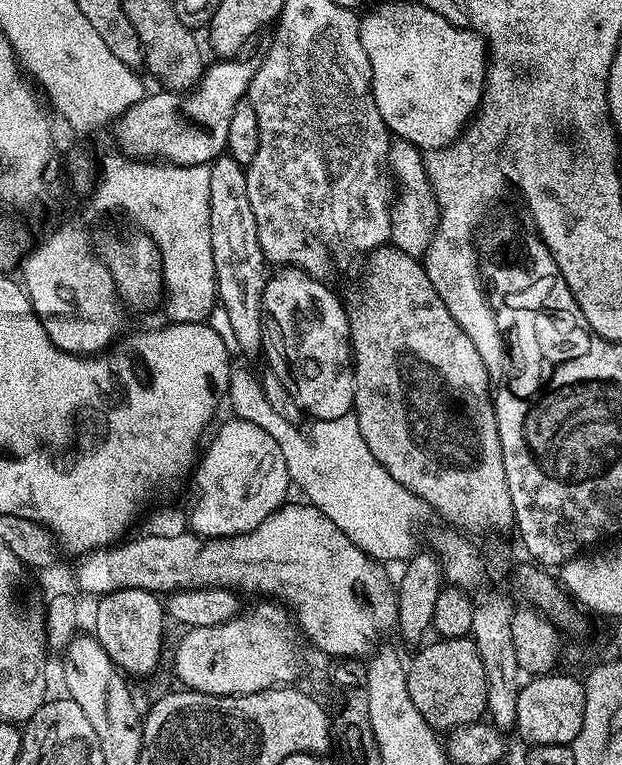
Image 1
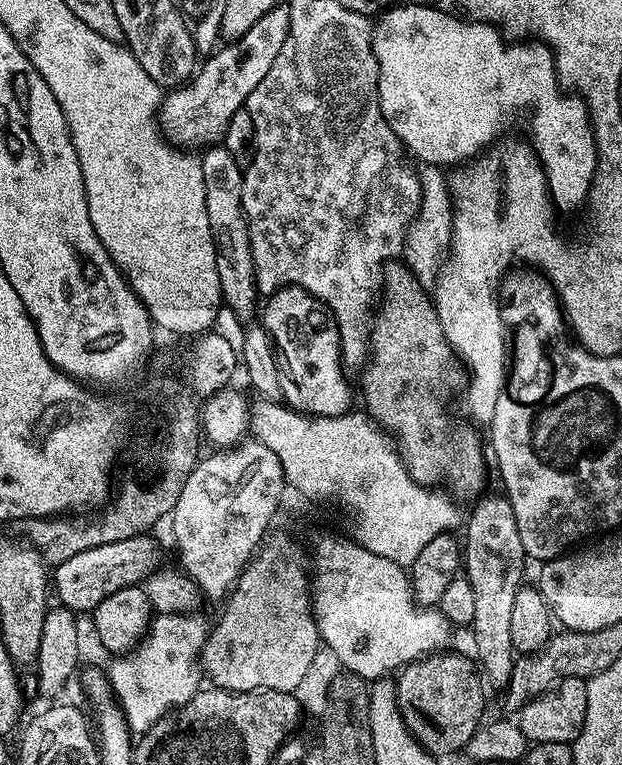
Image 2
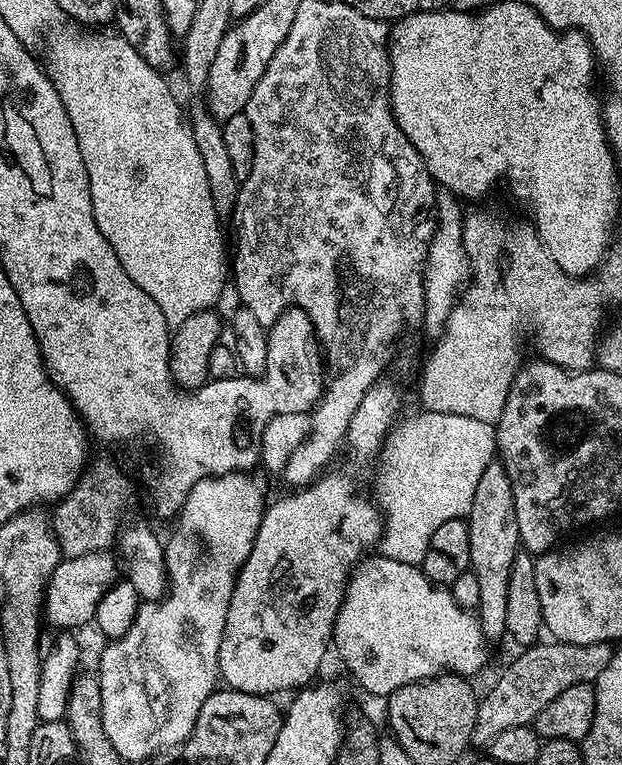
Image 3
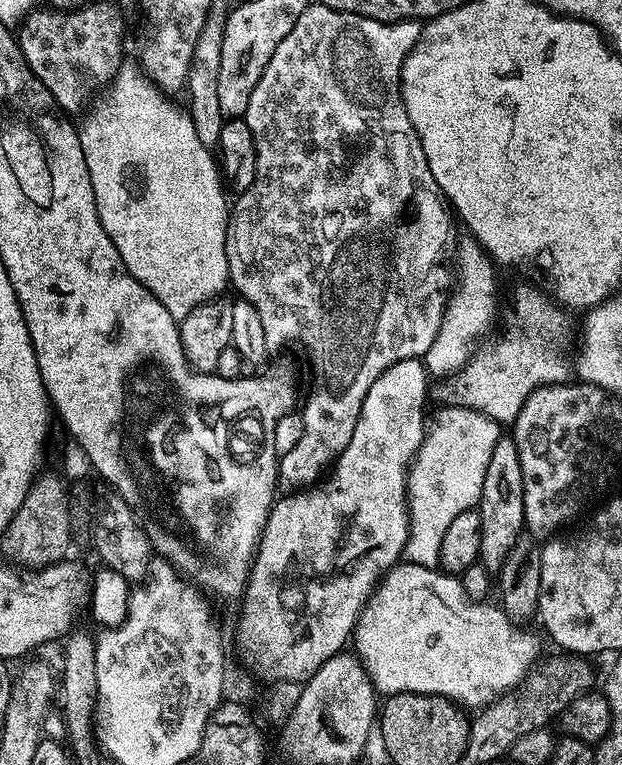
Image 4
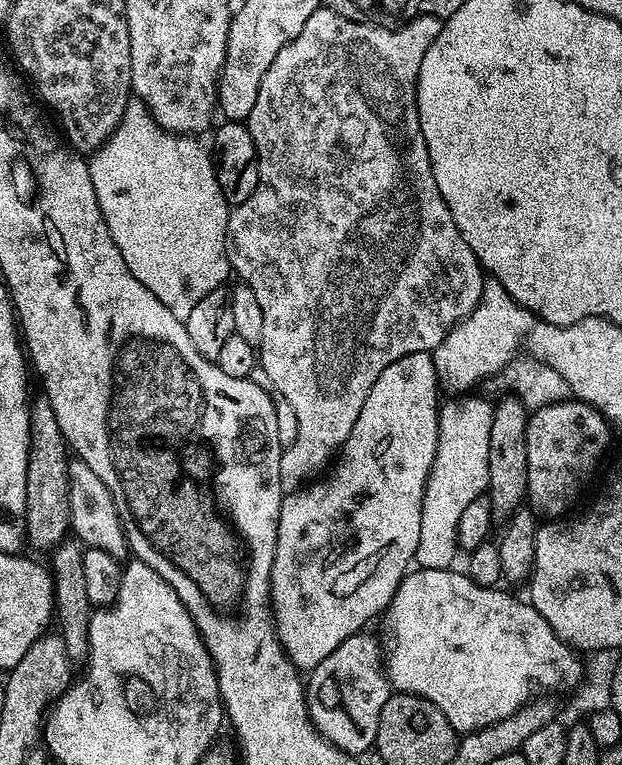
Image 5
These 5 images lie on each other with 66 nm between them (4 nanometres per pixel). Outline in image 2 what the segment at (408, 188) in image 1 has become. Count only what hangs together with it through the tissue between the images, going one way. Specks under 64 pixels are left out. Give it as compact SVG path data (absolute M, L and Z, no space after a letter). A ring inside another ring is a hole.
M420 164L418 175L420 178L420 208L416 212L416 217L408 226L408 231L404 233L404 250L402 253L403 263L407 264L410 271L416 275L416 279L425 286L435 285L436 275L440 272L440 266L444 262L450 250L452 238L452 190L450 180L447 175L443 176L441 169L435 164Z

